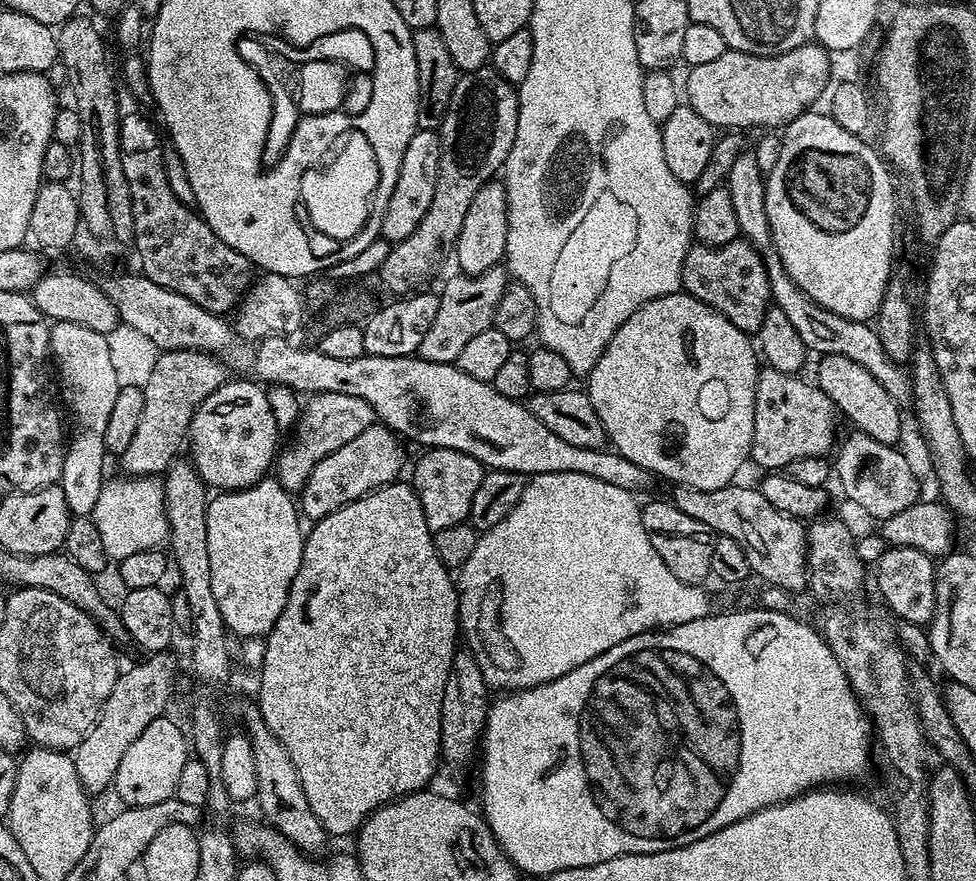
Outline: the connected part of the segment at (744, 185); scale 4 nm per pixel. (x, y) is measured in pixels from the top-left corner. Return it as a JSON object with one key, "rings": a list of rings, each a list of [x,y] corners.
{"rings":[[[746,150],[734,162],[726,181],[726,187],[730,198],[734,201],[734,211],[738,217],[740,236],[748,239],[758,251],[764,252],[762,259],[766,266],[766,274],[770,278],[770,290],[772,291],[772,304],[778,310],[783,310],[786,318],[798,330],[798,338],[802,338],[805,349],[815,354],[846,354],[846,358],[853,359],[860,366],[866,366],[878,382],[882,382],[882,390],[890,394],[897,404],[904,406],[909,403],[912,395],[912,381],[903,363],[892,360],[882,350],[882,342],[878,338],[875,327],[863,320],[847,320],[842,318],[839,312],[831,312],[818,302],[809,298],[799,286],[786,274],[784,264],[778,258],[775,248],[772,247],[772,231],[766,214],[766,194],[769,185],[766,183],[766,173],[758,166],[758,158],[755,151]]]}

